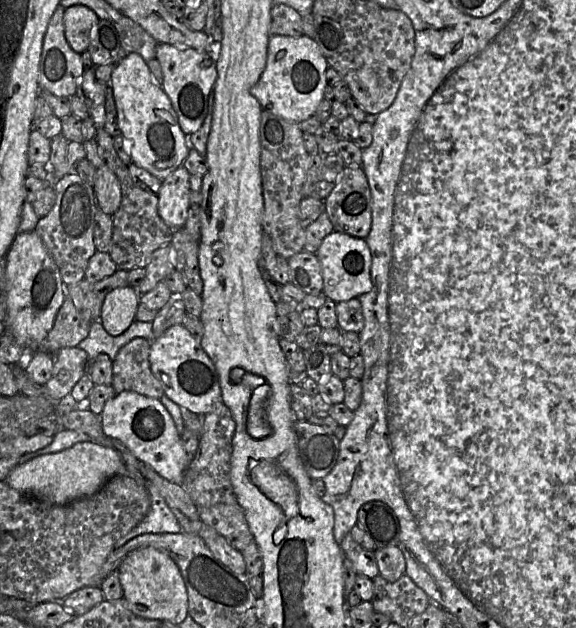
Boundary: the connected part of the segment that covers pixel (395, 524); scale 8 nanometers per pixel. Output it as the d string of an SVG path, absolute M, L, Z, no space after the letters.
M371 501L364 504L358 511L356 525L372 538L376 549L399 545L399 520L384 502Z

